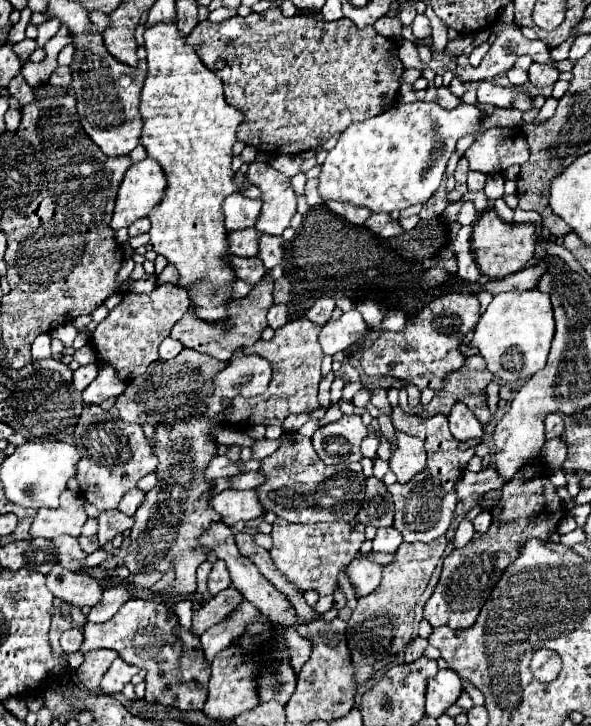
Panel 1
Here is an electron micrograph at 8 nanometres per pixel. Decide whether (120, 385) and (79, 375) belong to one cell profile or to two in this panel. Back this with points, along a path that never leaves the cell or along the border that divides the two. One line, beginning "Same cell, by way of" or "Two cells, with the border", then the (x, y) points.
Two cells, with the border (81, 393), (96, 379), (96, 376), (98, 375), (97, 363)

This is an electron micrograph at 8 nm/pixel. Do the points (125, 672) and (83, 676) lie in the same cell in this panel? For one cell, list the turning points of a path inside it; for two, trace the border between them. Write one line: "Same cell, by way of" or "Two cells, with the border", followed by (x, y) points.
Two cells, with the border (99, 689), (104, 674), (106, 674), (112, 662), (118, 657)

